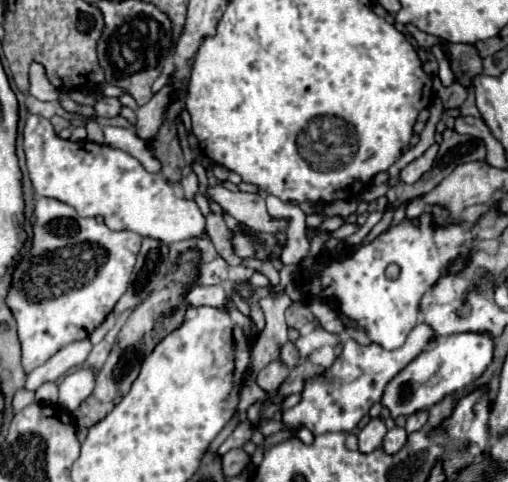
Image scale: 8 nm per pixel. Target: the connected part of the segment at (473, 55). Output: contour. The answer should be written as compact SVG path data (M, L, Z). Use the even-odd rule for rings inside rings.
M450 44L450 58L458 70L462 68L462 76L458 74L458 82L462 82L464 86L470 86L470 78L482 72L482 60L476 48L470 44Z

